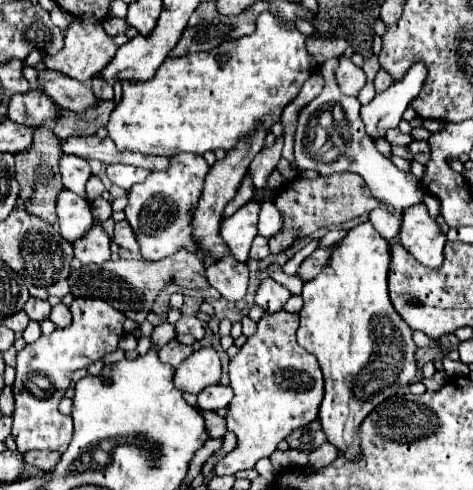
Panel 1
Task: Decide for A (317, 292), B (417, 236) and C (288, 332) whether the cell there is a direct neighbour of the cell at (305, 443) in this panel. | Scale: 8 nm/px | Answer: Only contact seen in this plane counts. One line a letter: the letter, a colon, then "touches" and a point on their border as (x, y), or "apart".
A: touches (322, 429)
B: apart
C: touches (300, 427)

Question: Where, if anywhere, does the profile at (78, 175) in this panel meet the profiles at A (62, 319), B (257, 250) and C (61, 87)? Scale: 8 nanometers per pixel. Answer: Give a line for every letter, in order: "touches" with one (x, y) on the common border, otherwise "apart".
A: apart
B: apart
C: apart

